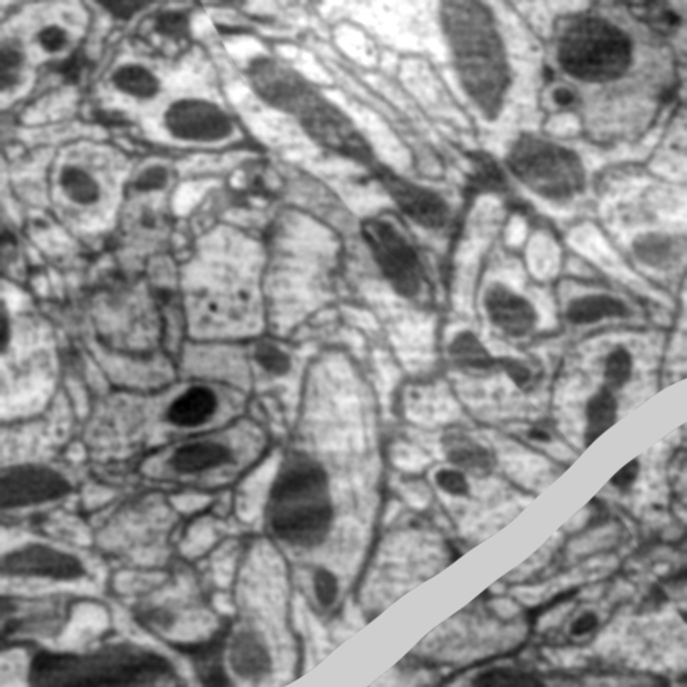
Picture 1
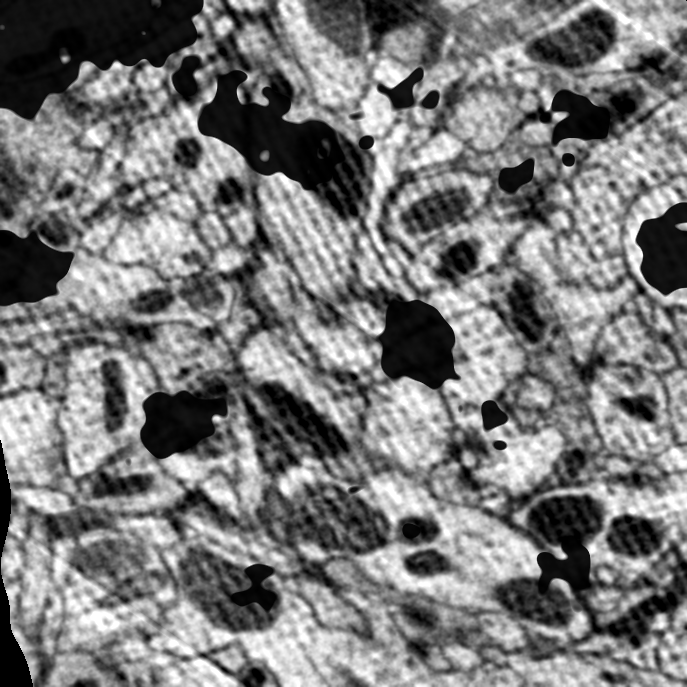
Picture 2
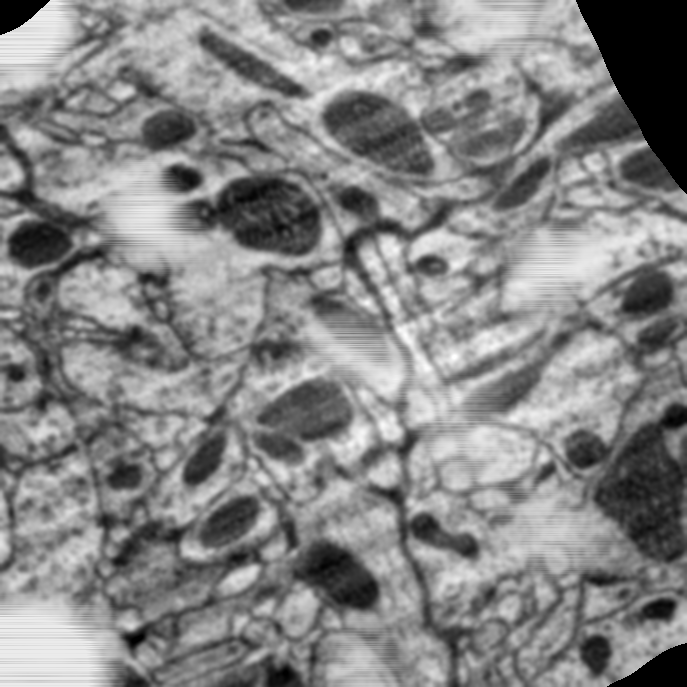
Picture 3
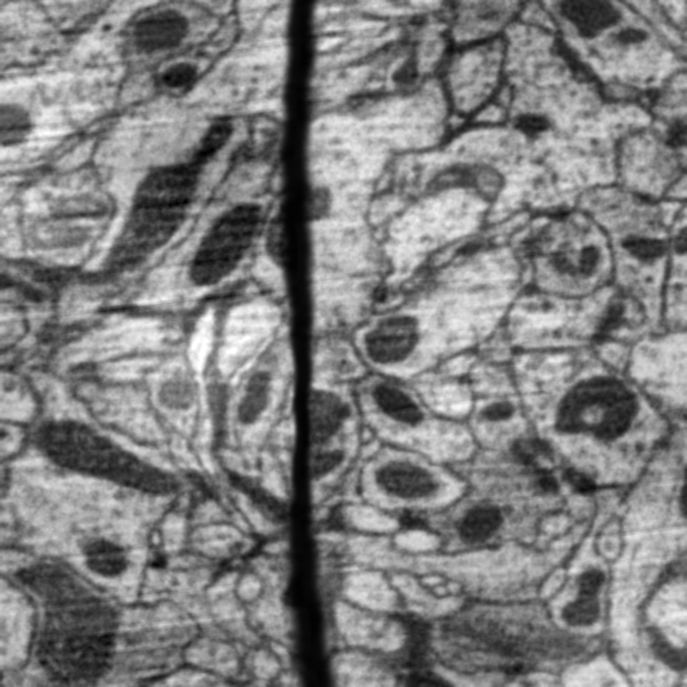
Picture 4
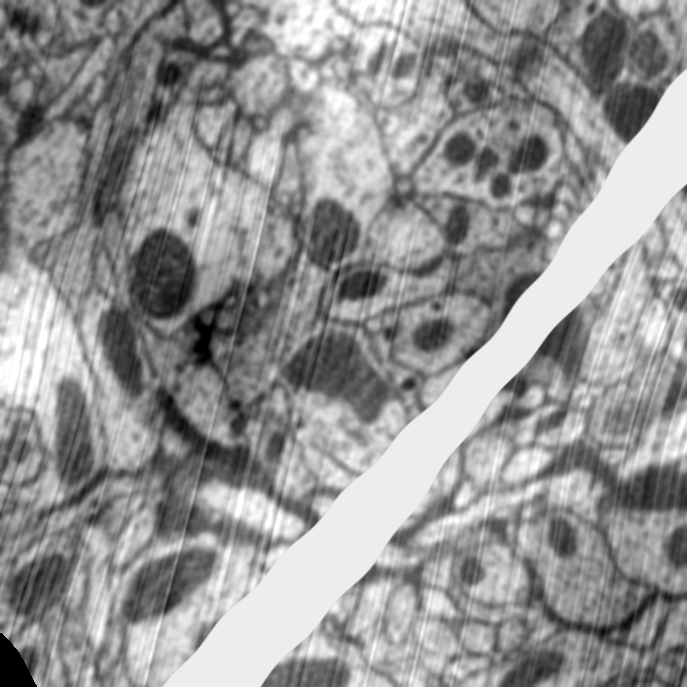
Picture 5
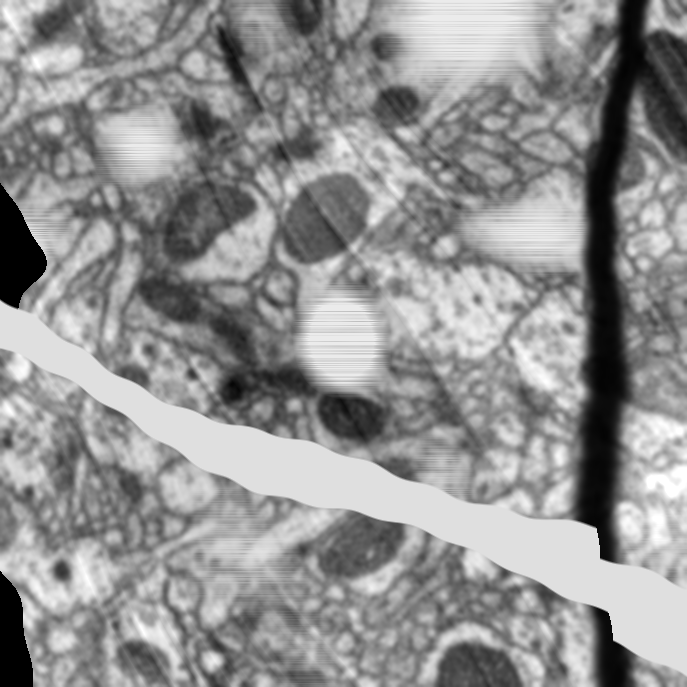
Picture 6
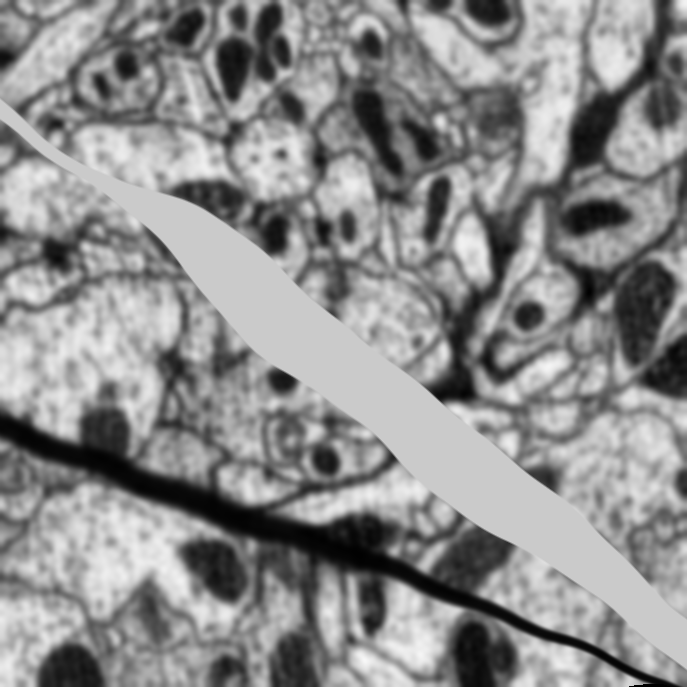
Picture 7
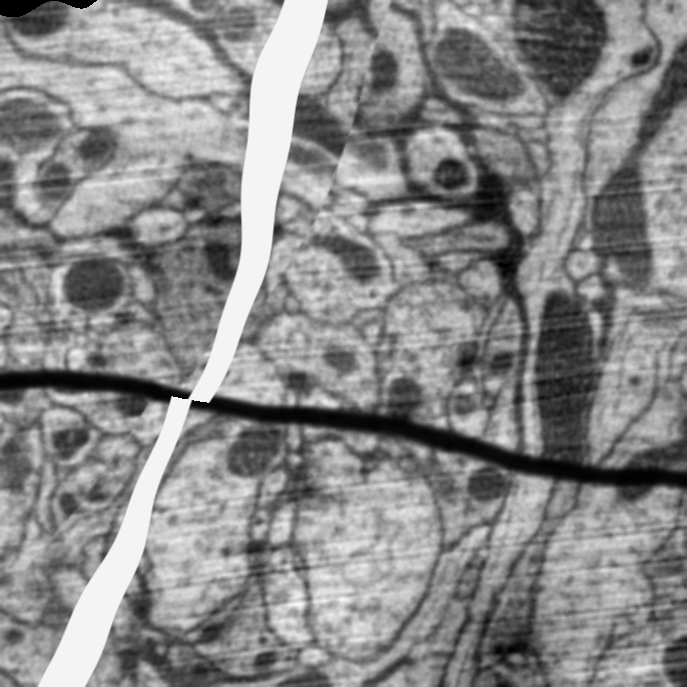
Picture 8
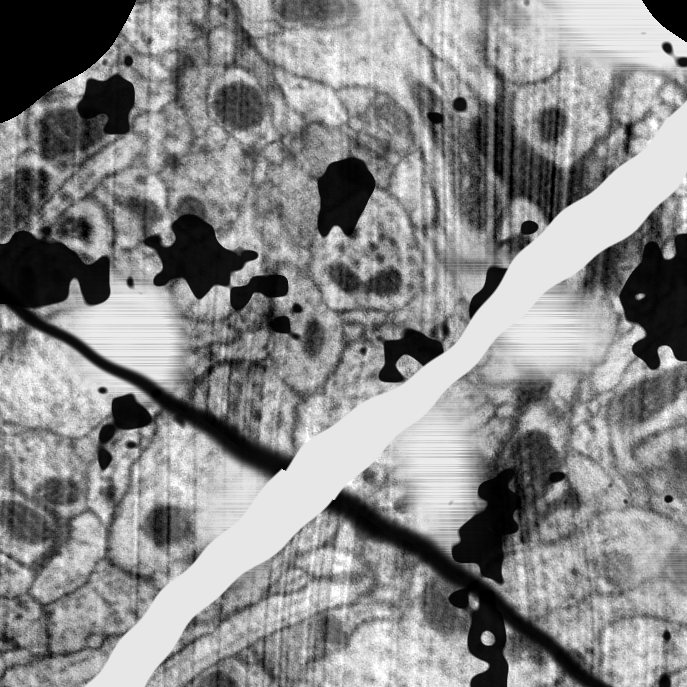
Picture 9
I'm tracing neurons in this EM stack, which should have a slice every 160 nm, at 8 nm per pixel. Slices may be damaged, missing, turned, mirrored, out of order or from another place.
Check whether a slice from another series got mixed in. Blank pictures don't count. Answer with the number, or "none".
6

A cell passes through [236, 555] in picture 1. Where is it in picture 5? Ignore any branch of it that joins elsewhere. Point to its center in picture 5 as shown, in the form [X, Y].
[524, 464]

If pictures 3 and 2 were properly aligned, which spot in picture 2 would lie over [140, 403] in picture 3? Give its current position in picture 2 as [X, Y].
[492, 350]

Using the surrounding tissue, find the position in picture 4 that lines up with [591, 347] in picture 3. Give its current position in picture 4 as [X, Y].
[61, 478]

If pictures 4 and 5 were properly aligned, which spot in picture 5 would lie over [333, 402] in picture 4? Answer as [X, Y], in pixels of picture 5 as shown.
[340, 328]

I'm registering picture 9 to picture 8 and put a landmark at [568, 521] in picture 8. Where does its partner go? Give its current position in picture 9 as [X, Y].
[399, 617]

